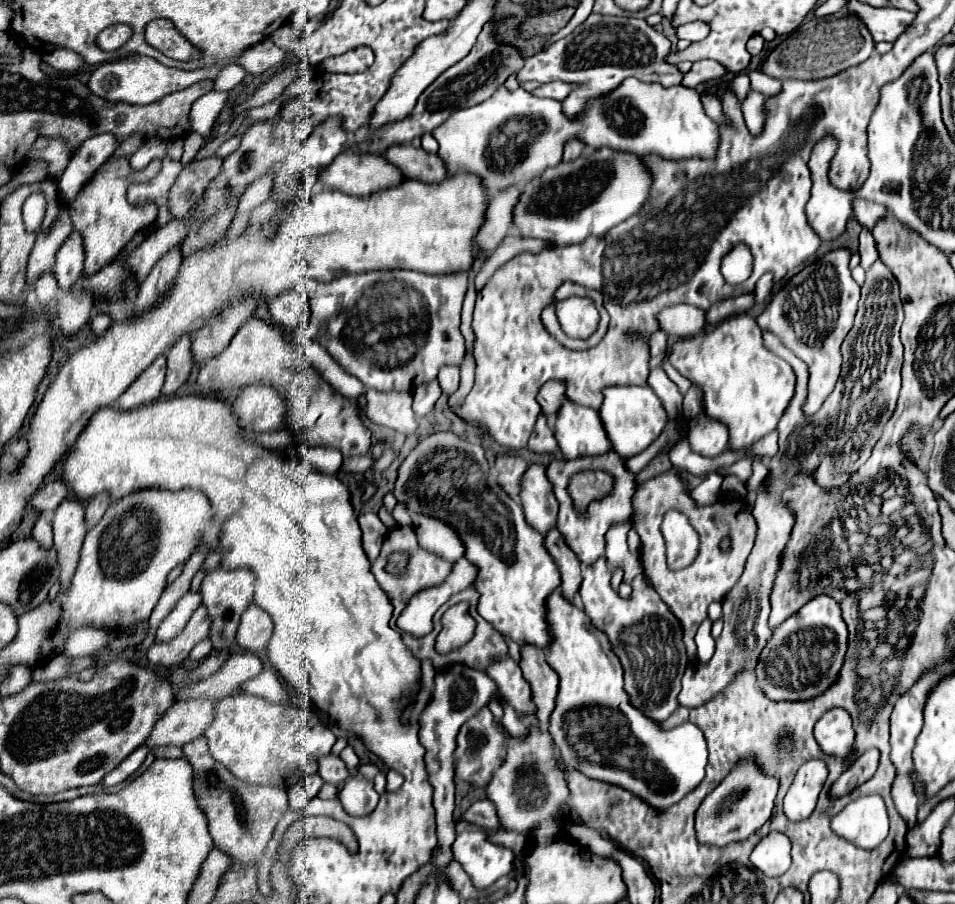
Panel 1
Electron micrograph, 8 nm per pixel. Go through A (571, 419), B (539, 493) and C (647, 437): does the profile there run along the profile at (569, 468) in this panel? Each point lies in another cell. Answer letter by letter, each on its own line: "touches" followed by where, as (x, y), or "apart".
A: touches (586, 456)
B: touches (554, 495)
C: touches (618, 454)

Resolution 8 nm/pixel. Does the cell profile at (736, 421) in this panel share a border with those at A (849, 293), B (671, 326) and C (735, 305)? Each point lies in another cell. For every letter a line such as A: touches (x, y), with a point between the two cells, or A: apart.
A: touches (758, 325)
B: touches (695, 335)
C: touches (727, 318)

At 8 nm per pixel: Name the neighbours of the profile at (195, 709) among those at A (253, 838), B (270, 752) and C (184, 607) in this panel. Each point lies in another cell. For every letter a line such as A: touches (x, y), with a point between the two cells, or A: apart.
A: touches (191, 740)
B: touches (212, 718)
C: apart

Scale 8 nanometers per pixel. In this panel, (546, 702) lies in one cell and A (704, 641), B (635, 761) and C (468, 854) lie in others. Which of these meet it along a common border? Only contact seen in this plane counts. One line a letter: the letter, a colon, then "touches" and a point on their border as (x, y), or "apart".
A: apart
B: touches (558, 688)
C: apart

